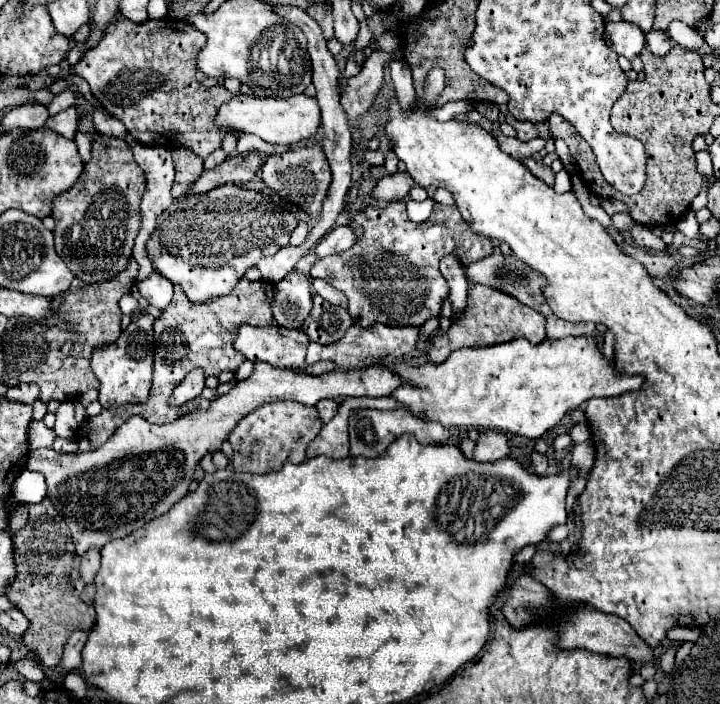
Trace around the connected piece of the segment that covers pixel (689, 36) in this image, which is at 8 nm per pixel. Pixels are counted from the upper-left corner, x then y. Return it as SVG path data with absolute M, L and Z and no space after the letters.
M674 21L672 27L668 27L668 35L672 37L674 43L678 43L682 47L688 47L688 49L694 49L694 51L698 51L704 45L702 35L698 35L696 29L686 27L682 21Z

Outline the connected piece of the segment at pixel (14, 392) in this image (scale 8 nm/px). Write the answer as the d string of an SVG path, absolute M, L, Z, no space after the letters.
M24 383L24 385L18 385L18 387L10 387L6 391L6 399L8 401L16 401L16 403L34 403L38 399L38 387L32 385L32 383Z

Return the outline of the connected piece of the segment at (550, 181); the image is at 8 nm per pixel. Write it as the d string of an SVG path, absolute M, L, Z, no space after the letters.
M524 159L522 161L538 179L542 179L548 187L554 187L554 171L548 167L548 165L544 165L542 161L534 161L534 159Z

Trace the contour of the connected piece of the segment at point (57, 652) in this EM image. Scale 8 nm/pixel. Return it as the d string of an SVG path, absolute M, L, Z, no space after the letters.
M48 497L36 505L26 507L30 509L30 519L20 531L12 535L16 577L6 587L6 597L30 621L28 631L22 635L24 645L40 657L44 667L56 667L60 663L62 649L70 633L80 627L82 631L90 631L96 621L96 613L92 605L84 603L72 593L70 569L74 557L74 543L70 539L68 525L56 513Z

